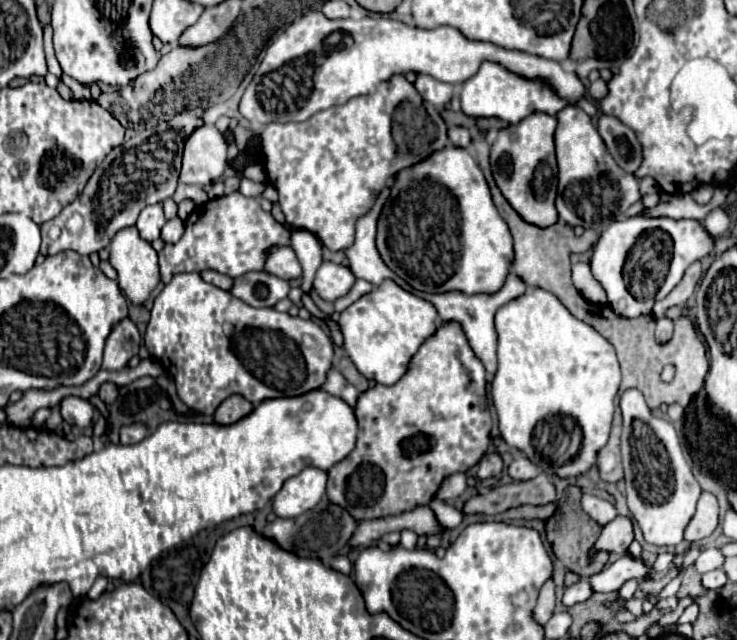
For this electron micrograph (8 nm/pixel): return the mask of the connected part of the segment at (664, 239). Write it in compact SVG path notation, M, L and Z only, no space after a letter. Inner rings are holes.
M626 218L620 222L612 222L602 234L600 240L594 244L592 254L592 274L604 286L608 294L608 304L618 316L636 318L642 314L650 314L652 306L662 300L684 276L686 268L694 262L704 258L710 250L714 250L714 238L704 230L698 220L672 220L672 218ZM644 236L650 236L650 248L644 242Z

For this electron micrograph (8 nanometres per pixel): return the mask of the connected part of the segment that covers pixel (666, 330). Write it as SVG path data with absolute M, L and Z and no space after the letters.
M660 318L656 322L656 338L658 338L660 344L664 344L664 342L670 340L670 336L672 336L672 326L670 324L672 324L672 320L668 320L668 318Z

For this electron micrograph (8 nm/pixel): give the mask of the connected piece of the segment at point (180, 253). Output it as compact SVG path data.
M240 192L196 206L184 226L184 236L176 244L166 244L162 252L158 252L160 280L164 284L168 284L178 272L202 270L216 270L230 278L238 278L246 272L264 270L270 248L290 246L290 228L278 224L270 212L264 212L256 198L246 198Z

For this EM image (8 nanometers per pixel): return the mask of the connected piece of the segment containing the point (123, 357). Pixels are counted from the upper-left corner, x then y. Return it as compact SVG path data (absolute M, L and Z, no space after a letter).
M130 318L122 320L106 340L104 370L124 370L128 360L140 350L140 332Z

